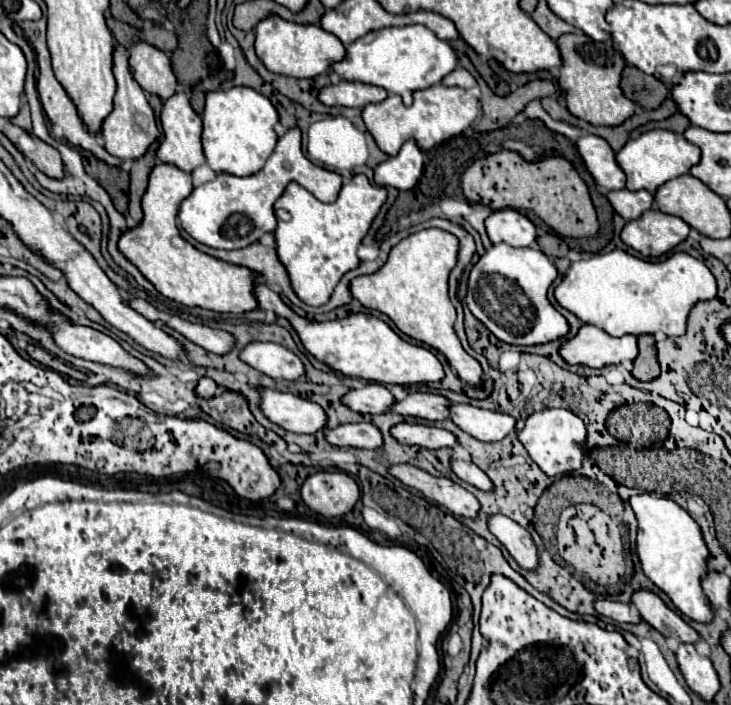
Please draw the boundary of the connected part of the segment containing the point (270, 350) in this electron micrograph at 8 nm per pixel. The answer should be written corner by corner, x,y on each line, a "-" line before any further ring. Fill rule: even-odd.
250,343
242,349
240,359
272,379
296,381
304,375
302,361
278,343

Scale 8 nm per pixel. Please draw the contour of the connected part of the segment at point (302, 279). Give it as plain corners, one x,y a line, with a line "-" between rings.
354,175
346,185
342,185
334,203
322,203
298,183
288,183
276,201
276,207
290,211
292,219
288,223
278,221
278,227
274,229
276,253
280,263
288,269
294,293
306,305
324,305
340,277
358,267
360,261
356,257
356,249
384,201
386,189
370,185
366,175

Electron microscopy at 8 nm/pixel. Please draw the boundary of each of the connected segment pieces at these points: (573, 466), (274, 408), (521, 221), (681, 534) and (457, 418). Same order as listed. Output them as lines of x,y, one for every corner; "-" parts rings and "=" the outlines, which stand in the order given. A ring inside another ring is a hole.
544,409
540,413
534,413
528,417
526,427
518,433
518,439
528,449
528,455
532,461
548,475
548,477
560,477
574,473
582,467
584,459
584,443
586,443
586,425
584,421
574,415
568,409
=
262,389
262,403
260,403
264,415
292,431
292,433
306,433
314,435
320,429
326,429
326,413
320,409
320,405
312,405
312,401
304,401
302,397
296,397
292,393
=
514,209
492,211
484,221
492,243
506,243
512,247
530,247
536,239
534,223
=
642,493
632,497
630,505
638,519
636,551
644,575
670,597
670,601
676,605
676,609
682,615
698,623
712,621
712,609
702,591
702,579
704,573
708,571
706,565
708,565
710,551
700,533
700,525
696,525
696,521
686,509
682,509
676,501
664,495
=
452,405
450,419
480,441
502,441
516,429
516,419
506,413
476,409
472,405

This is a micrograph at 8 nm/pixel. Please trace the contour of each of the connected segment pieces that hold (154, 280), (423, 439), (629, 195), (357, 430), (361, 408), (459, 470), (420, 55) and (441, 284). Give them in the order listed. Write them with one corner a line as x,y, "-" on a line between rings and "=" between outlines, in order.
156,163
148,179
148,189
142,197
144,217
136,227
120,235
120,253
124,253
124,257
140,269
158,293
176,303
216,313
244,313
256,309
258,303
252,295
252,277
246,267
210,257
180,235
176,225
178,205
190,195
192,189
192,173
186,173
170,163
=
402,423
392,427
392,435
404,443
404,445
420,445
426,449
444,449
444,447
456,447
458,439
446,429
428,427
428,425
410,425
=
628,189
610,191
606,197
614,207
614,211
624,221
638,219
644,211
652,209
652,201
654,201
654,195
650,195
648,191
628,191
=
350,423
326,431
326,439
336,447
360,447
360,449
378,449
384,439
380,429
372,423
=
367,382
364,387
346,393
342,401
350,409
354,409
358,413
368,413
368,415
388,413
392,409
392,405
396,403
394,395
384,385
375,382
=
454,459
454,461
452,461
452,471
454,471
462,481
474,485
474,487
480,489
480,491
486,491
486,493
492,491
492,481
490,481
488,475
486,475
482,469
478,469
474,463
=
406,25
406,27
384,27
370,31
364,37
356,39
346,47
342,61
332,63
332,71
338,73
344,81
364,81
368,85
380,85
388,93
402,95
410,99
412,91
426,89
436,83
452,69
456,69
456,55
446,41
440,41
424,25
=
442,229
418,231
400,243
396,243
386,263
372,275
362,275
350,281
350,293
368,309
378,309
388,315
394,325
408,337
428,343
432,349
442,353
448,363
458,371
458,377
470,385
482,381
480,363
470,357
454,331
456,311
448,299
448,273
456,265
458,239

